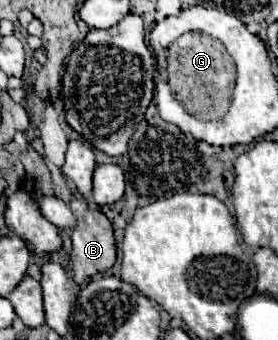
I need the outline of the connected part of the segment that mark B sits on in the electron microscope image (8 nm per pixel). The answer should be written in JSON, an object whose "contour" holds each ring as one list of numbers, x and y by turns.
{"contour":[[73,199,71,201,73,215,77,217,77,225,73,229,73,251,71,251,71,269,75,283,83,285,89,277,107,271,115,263,115,239,113,239,113,227,111,221,101,211,89,211,87,203]]}

